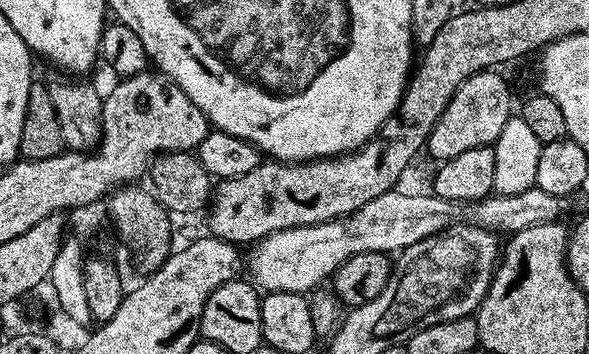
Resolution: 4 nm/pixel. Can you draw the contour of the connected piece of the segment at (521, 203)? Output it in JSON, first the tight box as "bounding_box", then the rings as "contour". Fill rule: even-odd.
{"bounding_box":[252,187,566,294],"contour":[[[540,187],[517,192],[493,193],[476,202],[455,203],[433,193],[405,193],[402,189],[386,191],[361,209],[339,219],[317,225],[279,230],[262,239],[252,248],[252,280],[264,292],[297,292],[308,294],[352,255],[365,252],[394,254],[433,236],[455,223],[475,224],[503,235],[512,235],[533,225],[560,220],[566,200],[554,197]]]}

